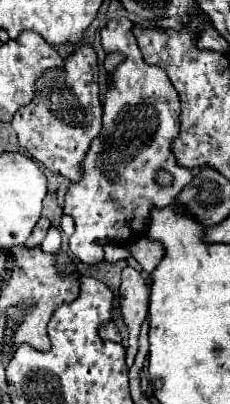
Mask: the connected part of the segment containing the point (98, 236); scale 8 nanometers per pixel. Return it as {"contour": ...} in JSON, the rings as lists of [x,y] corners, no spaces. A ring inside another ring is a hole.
{"contour":[[[116,18],[100,32],[104,52],[122,54],[124,62],[116,66],[114,86],[104,96],[104,126],[86,154],[84,180],[70,184],[64,202],[64,214],[72,216],[76,224],[70,252],[90,266],[104,260],[104,250],[96,242],[124,244],[142,236],[150,206],[168,206],[192,180],[192,172],[176,164],[170,148],[180,134],[178,92],[162,68],[142,60],[132,28],[132,20]],[[160,170],[172,174],[170,186],[156,182]]]}

